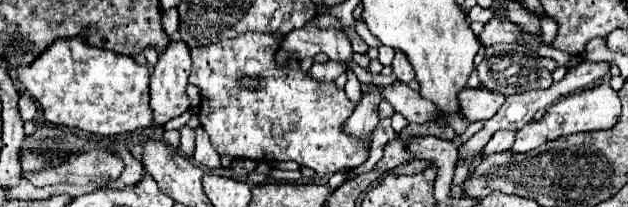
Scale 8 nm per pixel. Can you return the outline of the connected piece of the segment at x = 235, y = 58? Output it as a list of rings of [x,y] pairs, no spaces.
[[[246,32],[234,40],[222,40],[212,46],[200,46],[192,50],[190,84],[196,84],[200,88],[200,124],[208,132],[212,146],[220,156],[230,156],[234,160],[294,160],[300,166],[314,168],[318,174],[348,172],[360,166],[368,158],[368,148],[340,130],[344,120],[350,118],[354,110],[352,102],[346,98],[344,90],[336,88],[334,84],[314,84],[306,72],[298,68],[296,60],[290,60],[290,66],[286,70],[276,70],[272,58],[280,40],[282,38],[274,34]]]

